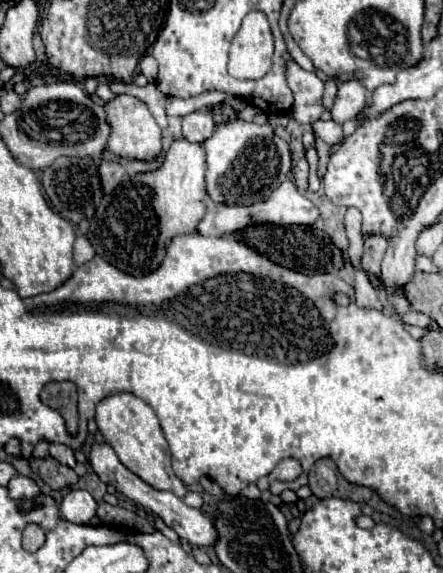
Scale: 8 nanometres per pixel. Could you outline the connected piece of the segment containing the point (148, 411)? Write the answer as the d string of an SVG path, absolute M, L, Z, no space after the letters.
M128 392L108 394L96 406L96 424L106 444L114 448L120 462L136 476L140 476L146 484L154 486L156 490L168 490L178 498L184 498L188 494L186 484L172 472L168 442L160 428L160 420L150 404Z

